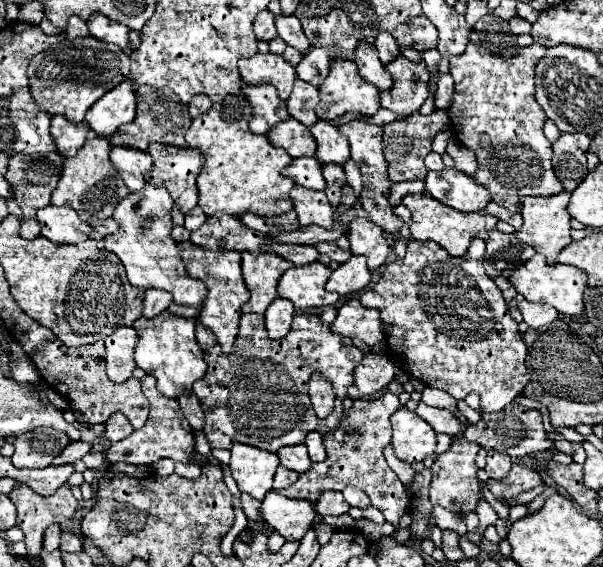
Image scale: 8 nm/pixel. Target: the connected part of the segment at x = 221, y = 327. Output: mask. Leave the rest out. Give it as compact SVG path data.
M192 245L190 249L182 251L182 259L186 263L186 271L190 277L200 279L208 287L208 295L204 299L202 311L198 321L212 329L224 353L232 351L232 345L238 337L238 323L240 323L240 307L250 299L250 291L244 283L242 269L240 269L240 253L238 251L210 251L200 245Z

